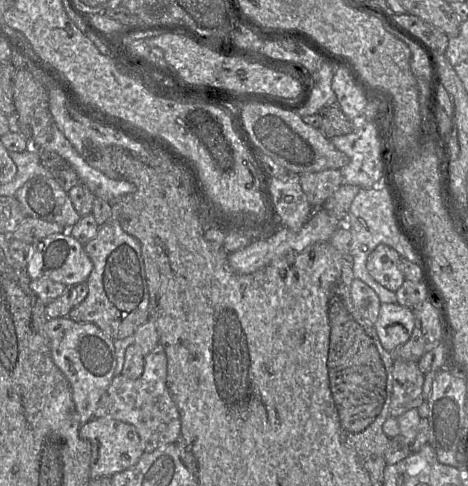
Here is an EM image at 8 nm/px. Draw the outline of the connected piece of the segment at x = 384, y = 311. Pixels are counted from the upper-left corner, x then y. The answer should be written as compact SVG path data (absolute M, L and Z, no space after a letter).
M381 303L374 329L383 348L394 351L406 343L413 332L412 309L398 303Z

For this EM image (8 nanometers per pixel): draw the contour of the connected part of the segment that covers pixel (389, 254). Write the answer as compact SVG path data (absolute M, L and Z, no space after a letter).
M379 244L366 261L369 275L386 289L396 292L405 281L401 256L393 248Z

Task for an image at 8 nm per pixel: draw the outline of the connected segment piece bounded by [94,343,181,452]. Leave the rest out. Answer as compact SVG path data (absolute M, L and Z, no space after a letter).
M158 343L144 357L144 368L139 378L129 379L122 374L113 377L101 396L94 417L113 418L133 425L140 436L144 452L176 444L181 433L181 420L168 390L166 376L167 358L163 346Z

